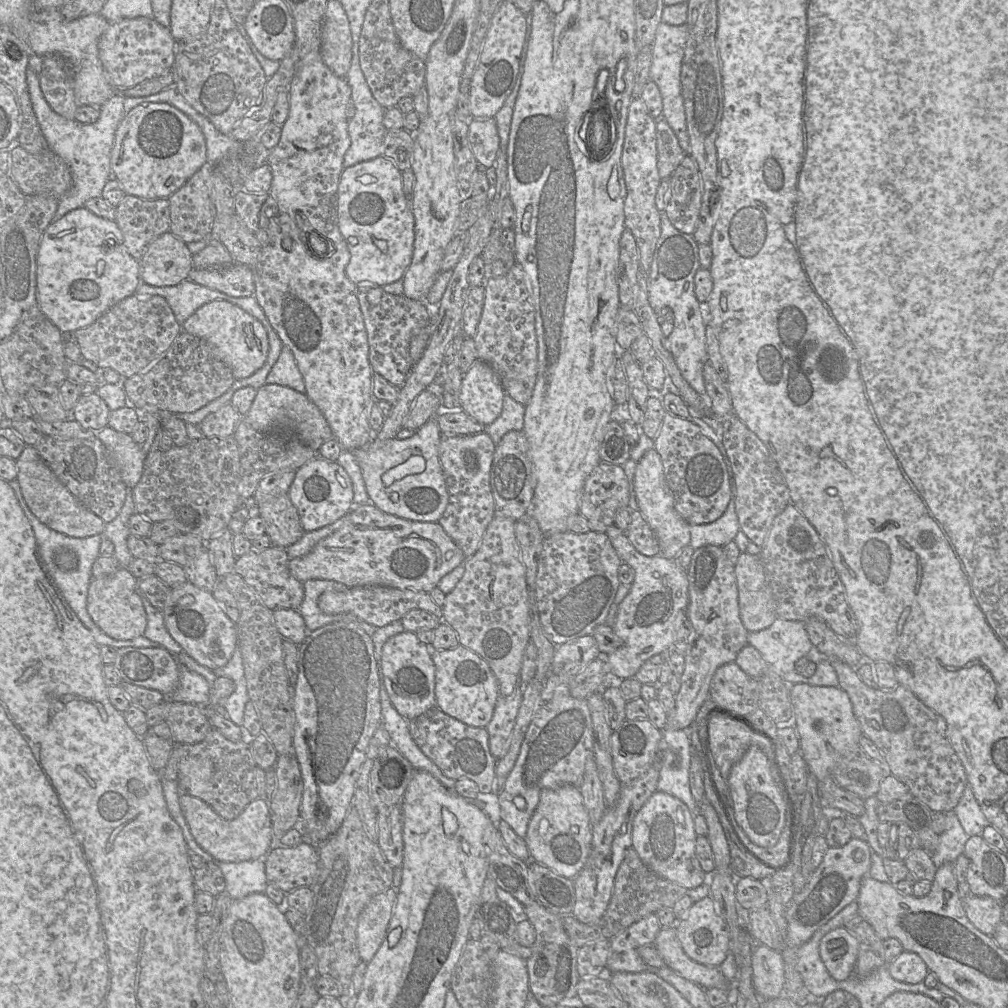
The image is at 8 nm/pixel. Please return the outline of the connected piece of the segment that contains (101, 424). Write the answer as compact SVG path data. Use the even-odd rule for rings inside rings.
M96 393L80 395L71 412L71 418L84 428L96 432L108 426L110 409L105 401Z

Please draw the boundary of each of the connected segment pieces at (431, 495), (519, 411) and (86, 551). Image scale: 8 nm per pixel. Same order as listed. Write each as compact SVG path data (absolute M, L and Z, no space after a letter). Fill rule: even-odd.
M431 417L424 425L417 429L413 436L407 439L372 439L367 445L351 451L362 471L366 492L370 502L379 510L402 519L419 522L438 522L448 504L448 491L445 475L439 460L439 445L441 431L436 419ZM391 493L399 495L398 502L390 499Z
M505 394L500 415L495 421L485 427L485 432L497 445L509 431L523 431L524 415L525 406L516 402L508 394Z
M16 479L8 482L13 494L24 513L32 533L34 535L36 551L44 566L47 576L58 590L59 594L64 598L66 603L76 614L82 624L91 632L95 641L99 646L112 646L116 649L122 647L137 647L137 648L157 648L160 647L158 643L146 638L144 635L131 640L115 640L105 634L92 620L87 611L87 596L89 585L92 580L92 565L100 556L100 545L102 541L102 534L89 536L85 538L70 537L59 532L56 532L46 525L41 523L38 518L31 512L26 501L24 500L19 482Z

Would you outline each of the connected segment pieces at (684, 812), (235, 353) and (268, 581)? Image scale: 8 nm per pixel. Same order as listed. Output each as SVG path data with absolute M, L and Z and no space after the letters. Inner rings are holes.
M655 791L636 814L633 821L632 847L643 863L657 875L686 889L705 881L705 872L695 852L694 816L678 798Z
M223 300L202 305L181 325L182 330L203 339L230 369L235 379L249 377L268 356L269 340L264 326L240 307Z
M272 545L259 552L250 550L237 558L234 572L242 576L245 582L258 595L261 602L270 610L298 610L303 602L304 588L303 583L291 575L288 567L289 560L286 548Z

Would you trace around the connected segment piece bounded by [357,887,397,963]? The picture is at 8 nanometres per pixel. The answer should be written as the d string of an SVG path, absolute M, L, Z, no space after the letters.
M393 887L375 895L362 911L357 926L357 947L363 962L369 963L379 950L397 901Z

